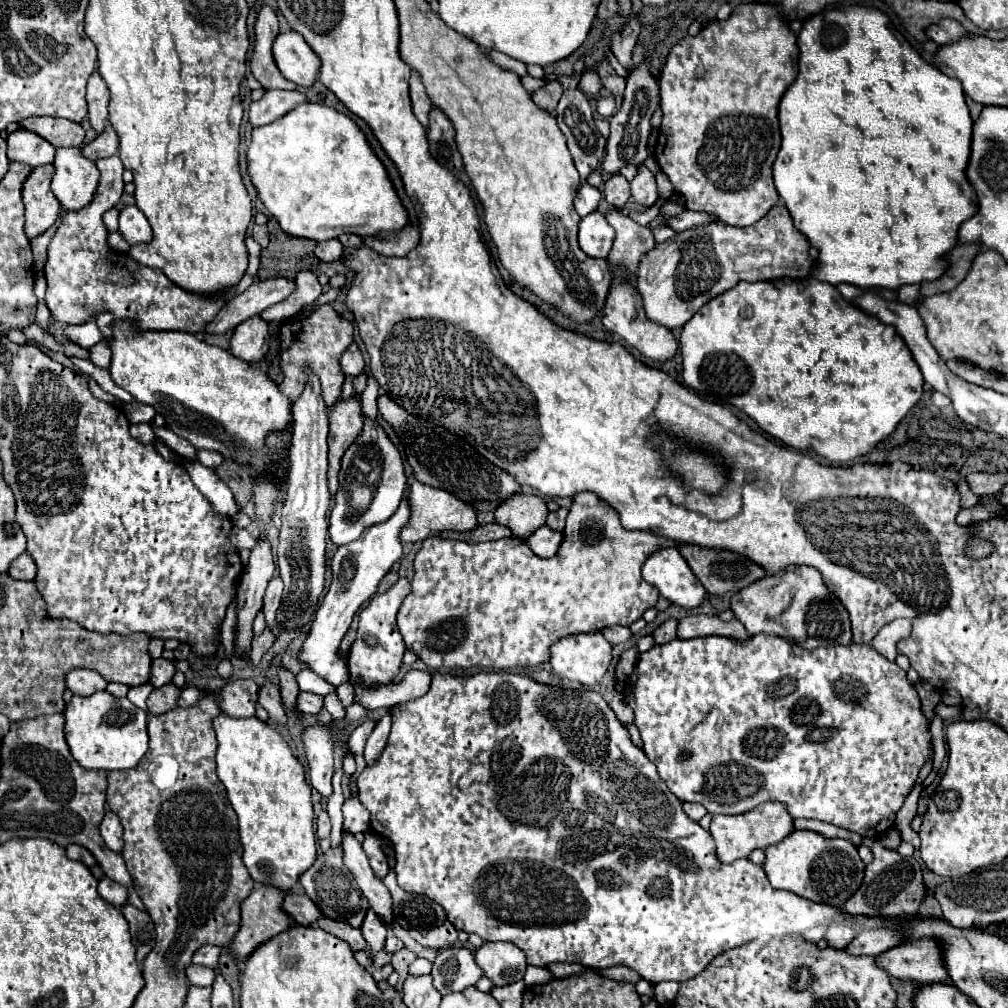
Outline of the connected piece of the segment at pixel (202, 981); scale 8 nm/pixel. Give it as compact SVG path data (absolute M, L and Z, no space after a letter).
M190 966L186 970L186 976L190 980L192 986L212 986L214 984L214 978L216 978L216 972L212 968L206 968L206 966Z

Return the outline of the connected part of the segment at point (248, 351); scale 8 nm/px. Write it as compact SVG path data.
M252 316L234 330L230 338L230 354L248 364L260 362L268 352L268 340L268 322L264 322L260 316Z

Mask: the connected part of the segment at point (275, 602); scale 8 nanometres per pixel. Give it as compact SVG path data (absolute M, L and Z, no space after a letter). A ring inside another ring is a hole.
M274 576L274 578L270 580L268 590L266 590L266 596L264 596L264 608L262 608L262 612L266 614L266 624L272 626L274 634L280 632L280 628L278 628L278 624L276 624L276 620L274 620L274 614L276 614L276 610L278 610L278 606L280 606L280 600L282 600L282 588L284 588L282 578L280 578L280 576Z

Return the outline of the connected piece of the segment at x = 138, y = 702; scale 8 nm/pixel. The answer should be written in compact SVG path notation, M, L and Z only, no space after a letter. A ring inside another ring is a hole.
M146 683L141 686L129 688L127 698L138 708L148 711L146 700L149 697L150 693L154 690L151 683Z

